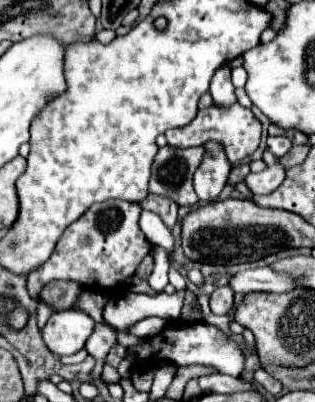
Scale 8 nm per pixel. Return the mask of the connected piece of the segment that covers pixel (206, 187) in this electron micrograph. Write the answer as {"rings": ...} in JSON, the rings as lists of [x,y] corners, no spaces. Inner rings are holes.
{"rings":[[[210,142],[206,144],[206,150],[210,152],[194,174],[194,190],[202,202],[214,202],[222,188],[226,186],[232,166],[226,160],[220,144]]]}

